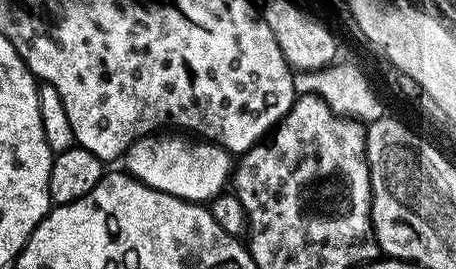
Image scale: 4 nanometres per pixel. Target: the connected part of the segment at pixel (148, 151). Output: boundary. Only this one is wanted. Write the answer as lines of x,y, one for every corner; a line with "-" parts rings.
149,135
138,139
124,152
122,164
125,165
123,168
129,177
137,177
143,185
166,191
183,201
208,203
225,192
234,172
233,154
221,145
214,145
203,139
193,139
188,135
160,136
164,135

